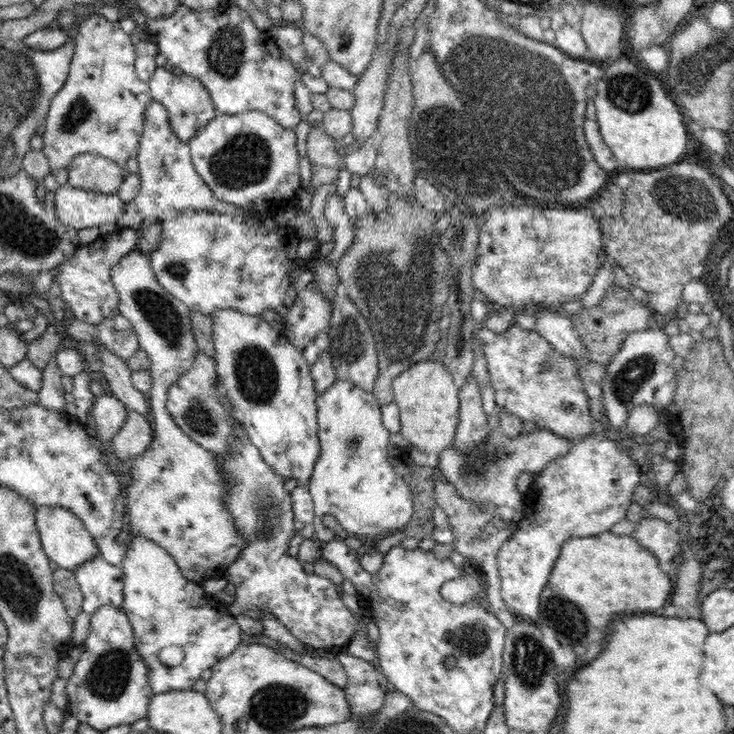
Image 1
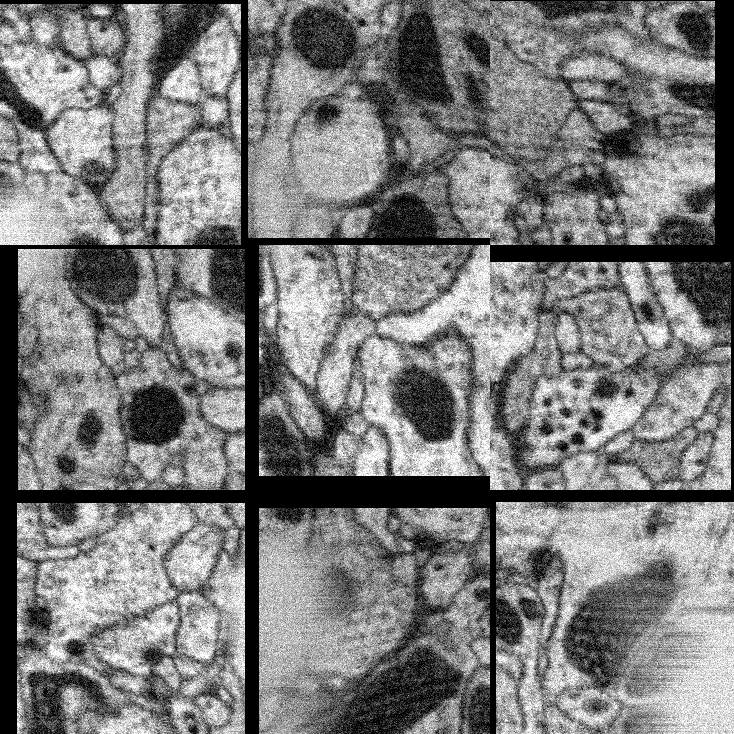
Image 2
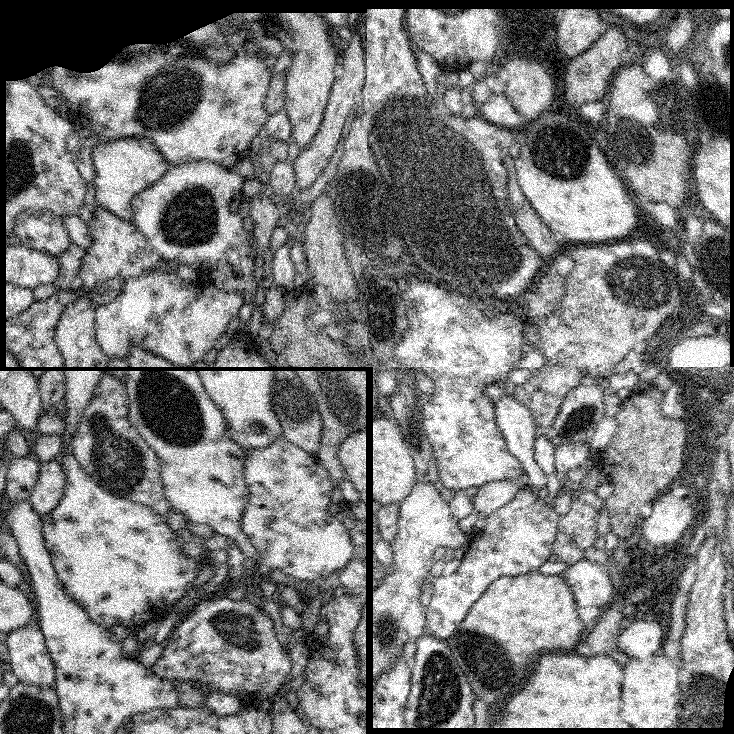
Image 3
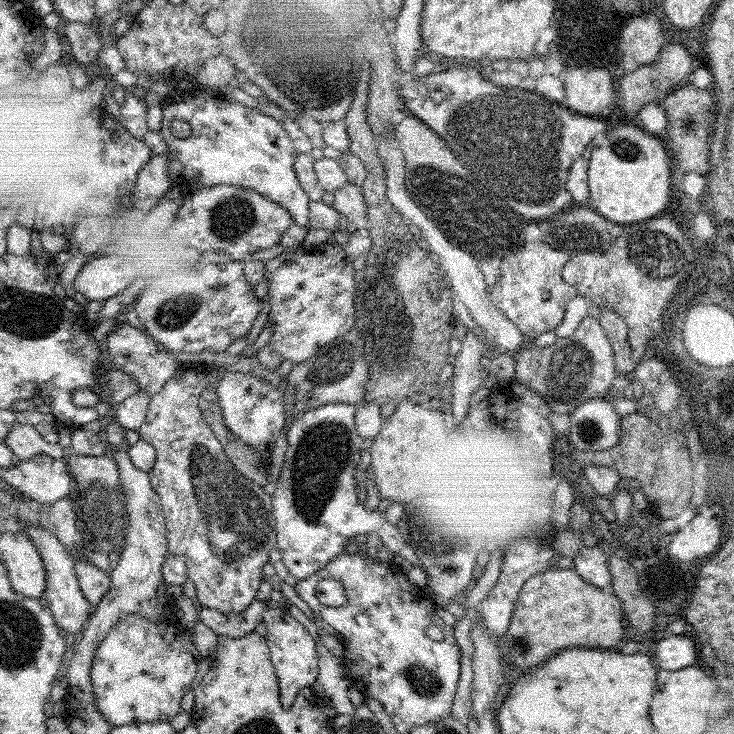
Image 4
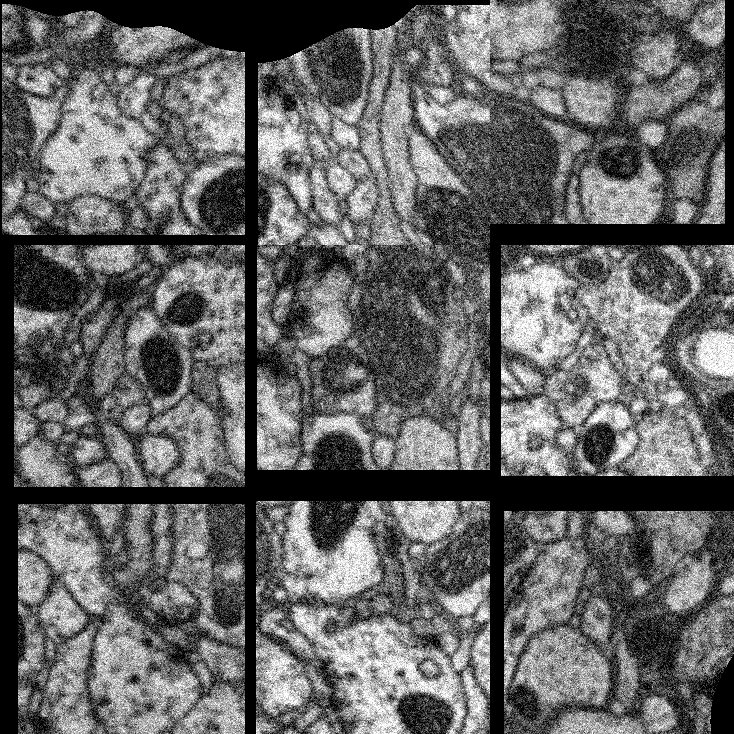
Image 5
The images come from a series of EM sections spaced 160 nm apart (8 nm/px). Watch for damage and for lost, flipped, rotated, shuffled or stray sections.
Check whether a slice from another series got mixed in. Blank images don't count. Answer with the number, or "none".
2

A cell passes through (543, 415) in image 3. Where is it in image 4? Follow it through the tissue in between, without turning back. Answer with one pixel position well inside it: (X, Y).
(571, 370)

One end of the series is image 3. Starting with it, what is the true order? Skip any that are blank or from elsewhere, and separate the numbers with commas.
3, 1, 5, 4

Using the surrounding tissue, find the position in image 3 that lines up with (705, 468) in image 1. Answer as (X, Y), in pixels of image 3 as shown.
(618, 508)

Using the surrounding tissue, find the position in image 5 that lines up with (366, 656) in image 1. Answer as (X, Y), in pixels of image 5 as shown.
(323, 725)

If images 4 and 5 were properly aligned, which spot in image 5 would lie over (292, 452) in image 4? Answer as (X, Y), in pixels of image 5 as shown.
(310, 450)

